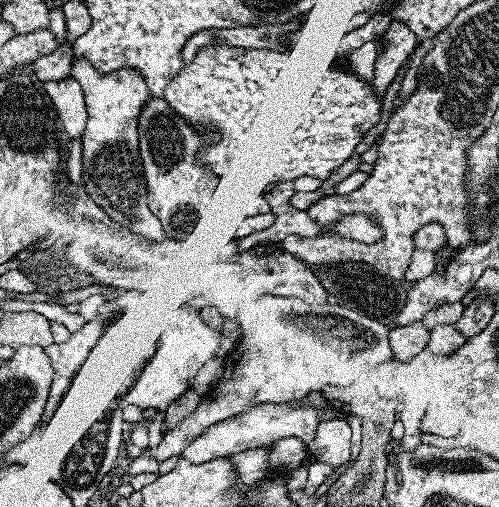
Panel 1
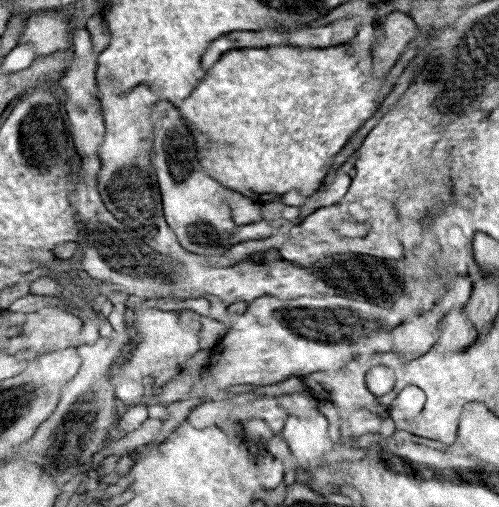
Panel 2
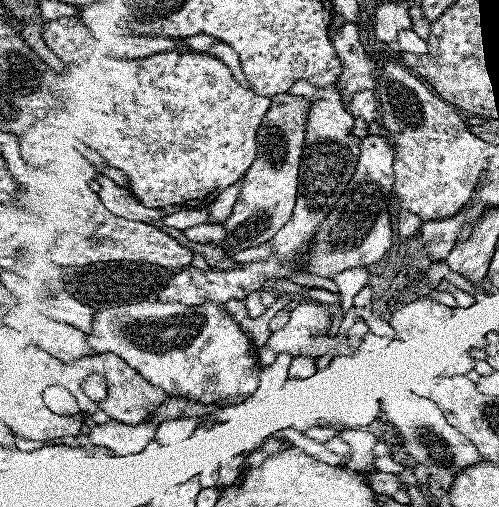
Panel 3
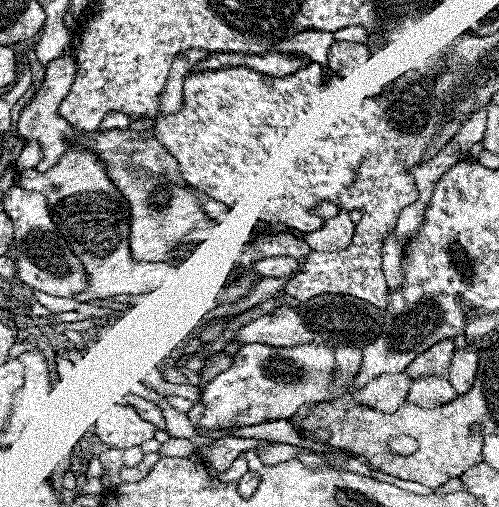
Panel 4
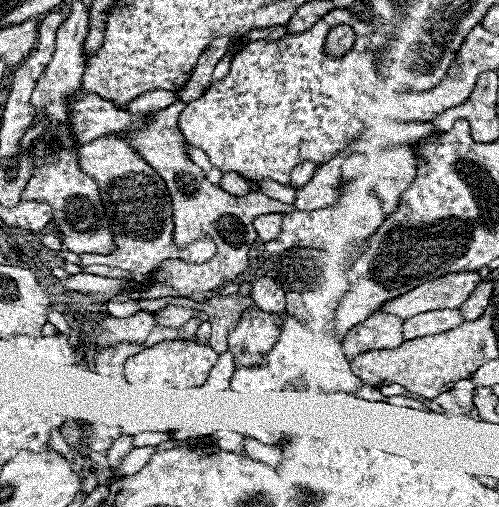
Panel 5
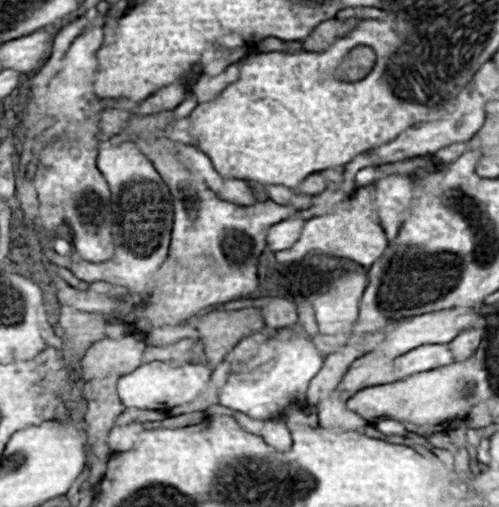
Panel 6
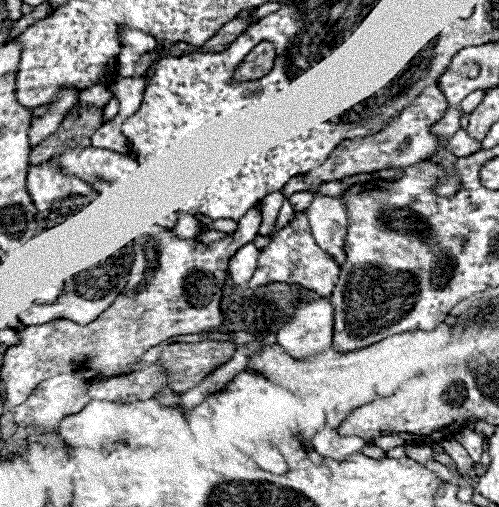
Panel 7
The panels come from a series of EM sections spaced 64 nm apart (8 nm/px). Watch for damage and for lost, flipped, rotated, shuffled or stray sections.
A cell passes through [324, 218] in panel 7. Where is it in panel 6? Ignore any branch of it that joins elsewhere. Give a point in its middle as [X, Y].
[394, 196]

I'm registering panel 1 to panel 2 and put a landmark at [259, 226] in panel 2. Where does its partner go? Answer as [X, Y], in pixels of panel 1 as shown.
[266, 215]

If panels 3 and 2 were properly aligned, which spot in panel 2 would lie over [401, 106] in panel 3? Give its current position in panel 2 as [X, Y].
[40, 135]

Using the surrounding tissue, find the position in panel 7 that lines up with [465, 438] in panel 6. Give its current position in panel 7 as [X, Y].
[465, 442]

